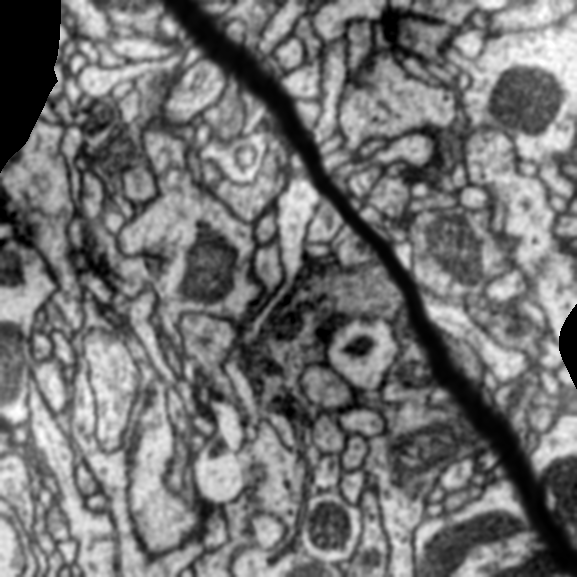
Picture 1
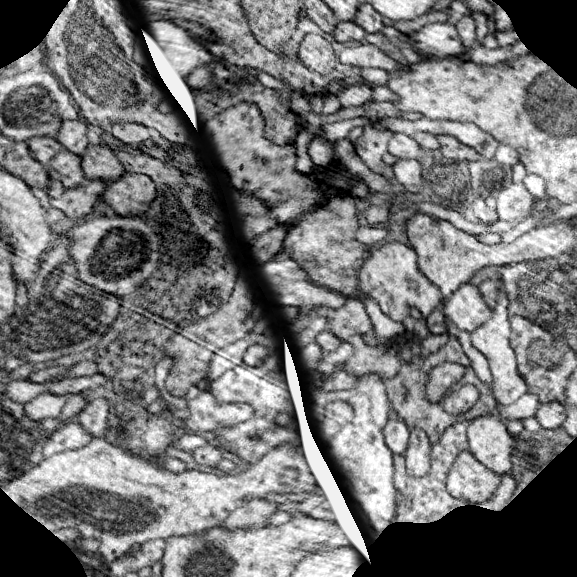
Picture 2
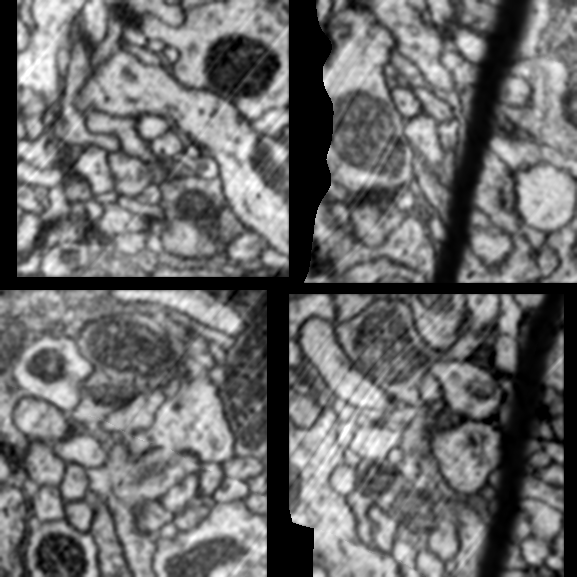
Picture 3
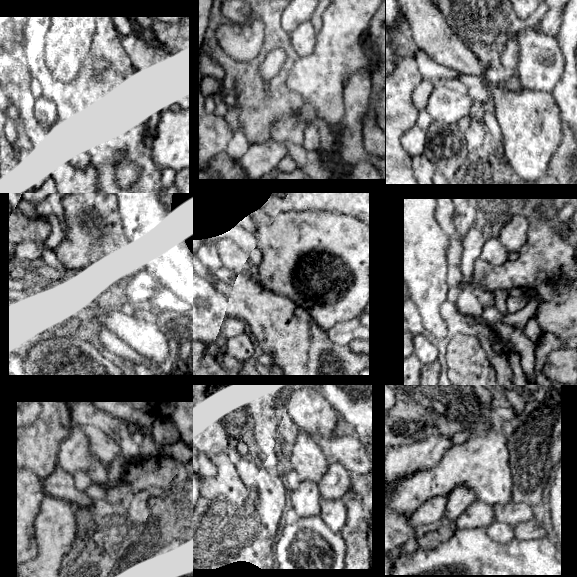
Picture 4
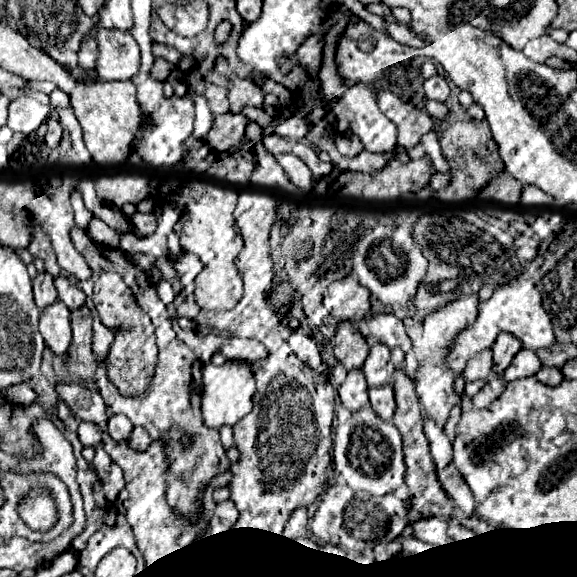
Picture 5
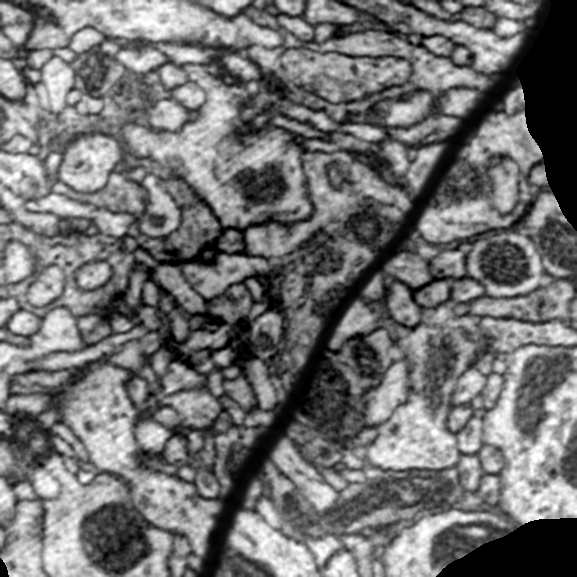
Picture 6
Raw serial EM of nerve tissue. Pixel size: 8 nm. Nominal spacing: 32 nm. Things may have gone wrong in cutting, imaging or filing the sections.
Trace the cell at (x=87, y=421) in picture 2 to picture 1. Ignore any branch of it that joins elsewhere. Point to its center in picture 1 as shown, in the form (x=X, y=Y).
(x=510, y=287)

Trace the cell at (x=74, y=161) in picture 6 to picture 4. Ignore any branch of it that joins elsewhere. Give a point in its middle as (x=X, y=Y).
(x=531, y=127)

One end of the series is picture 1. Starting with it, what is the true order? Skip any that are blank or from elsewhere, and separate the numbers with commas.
1, 6, 3, 4, 5, 2

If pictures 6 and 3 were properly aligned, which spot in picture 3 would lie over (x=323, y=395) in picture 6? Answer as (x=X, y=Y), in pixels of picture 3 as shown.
(x=131, y=347)

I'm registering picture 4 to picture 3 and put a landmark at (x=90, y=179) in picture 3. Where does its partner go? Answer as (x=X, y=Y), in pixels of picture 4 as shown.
(x=181, y=424)

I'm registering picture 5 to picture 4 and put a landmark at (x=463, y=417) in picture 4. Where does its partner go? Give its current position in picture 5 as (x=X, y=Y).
(x=488, y=265)

